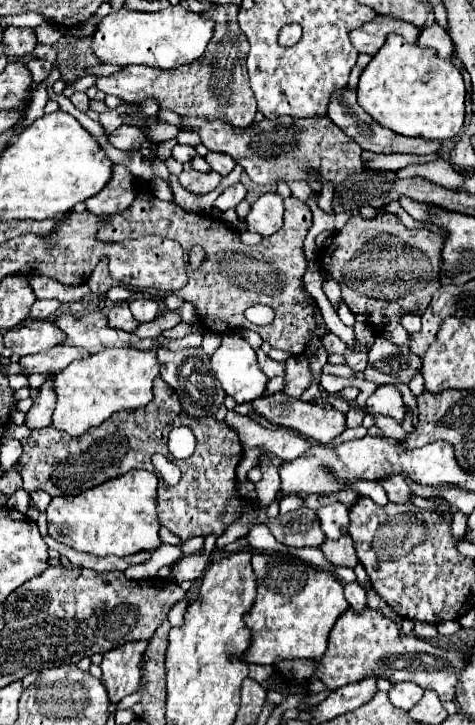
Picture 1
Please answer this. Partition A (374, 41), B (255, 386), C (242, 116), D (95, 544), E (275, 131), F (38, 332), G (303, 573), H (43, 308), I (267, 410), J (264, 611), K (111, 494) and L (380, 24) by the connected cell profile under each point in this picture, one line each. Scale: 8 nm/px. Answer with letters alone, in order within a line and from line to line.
A L
B
C
D K
E
F
G J
H
I

